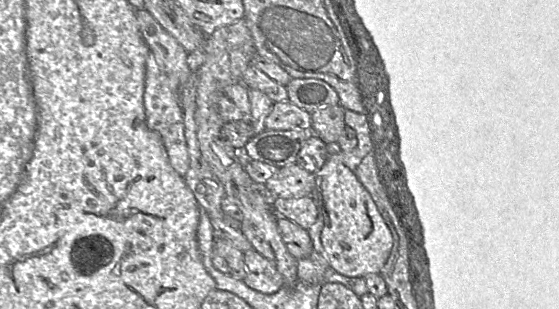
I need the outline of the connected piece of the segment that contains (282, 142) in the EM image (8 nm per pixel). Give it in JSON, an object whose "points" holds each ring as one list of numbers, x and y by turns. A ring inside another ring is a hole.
{"points":[[265,129,246,143,242,153,250,160,281,168,296,163,297,154,307,138,309,132,302,129]]}

